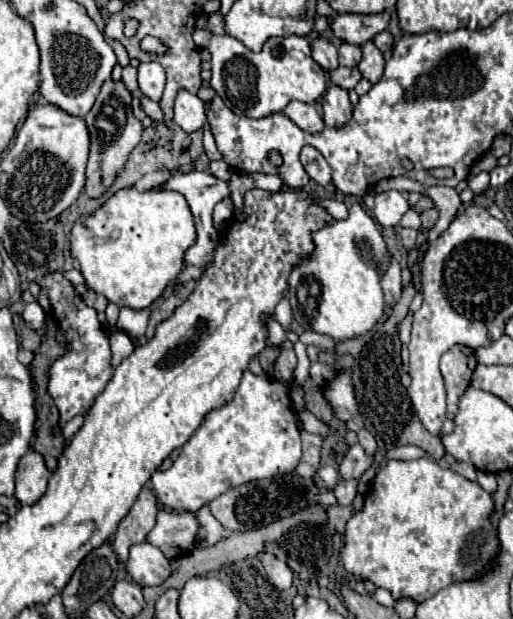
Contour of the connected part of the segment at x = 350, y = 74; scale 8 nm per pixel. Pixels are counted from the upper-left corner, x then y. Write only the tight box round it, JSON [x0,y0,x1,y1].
[331,66,361,90]

